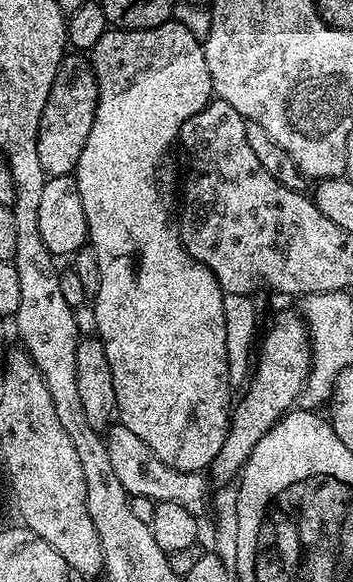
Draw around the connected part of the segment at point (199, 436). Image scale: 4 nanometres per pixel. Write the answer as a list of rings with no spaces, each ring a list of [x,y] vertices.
[[[174,20],[161,24],[157,28],[144,30],[116,30],[109,28],[101,40],[89,51],[91,71],[99,85],[97,112],[93,116],[93,128],[89,128],[89,140],[85,140],[85,148],[81,148],[81,156],[77,160],[73,177],[77,184],[77,192],[81,192],[81,205],[85,207],[87,217],[87,237],[89,248],[97,256],[97,268],[101,268],[101,288],[93,295],[95,302],[95,326],[97,336],[103,341],[105,356],[109,356],[109,368],[113,368],[113,392],[117,392],[117,418],[125,428],[139,436],[156,454],[157,459],[167,466],[179,471],[203,472],[210,467],[211,461],[221,452],[221,444],[225,444],[227,428],[231,425],[231,409],[233,383],[229,376],[227,349],[225,348],[225,308],[223,307],[223,290],[217,284],[213,272],[205,268],[183,246],[179,238],[178,225],[173,221],[173,214],[167,211],[167,202],[159,191],[159,165],[167,154],[167,149],[176,145],[179,127],[189,120],[189,116],[197,116],[201,108],[212,101],[211,77],[209,64],[205,64],[205,52],[202,41],[193,36],[184,25]]]

